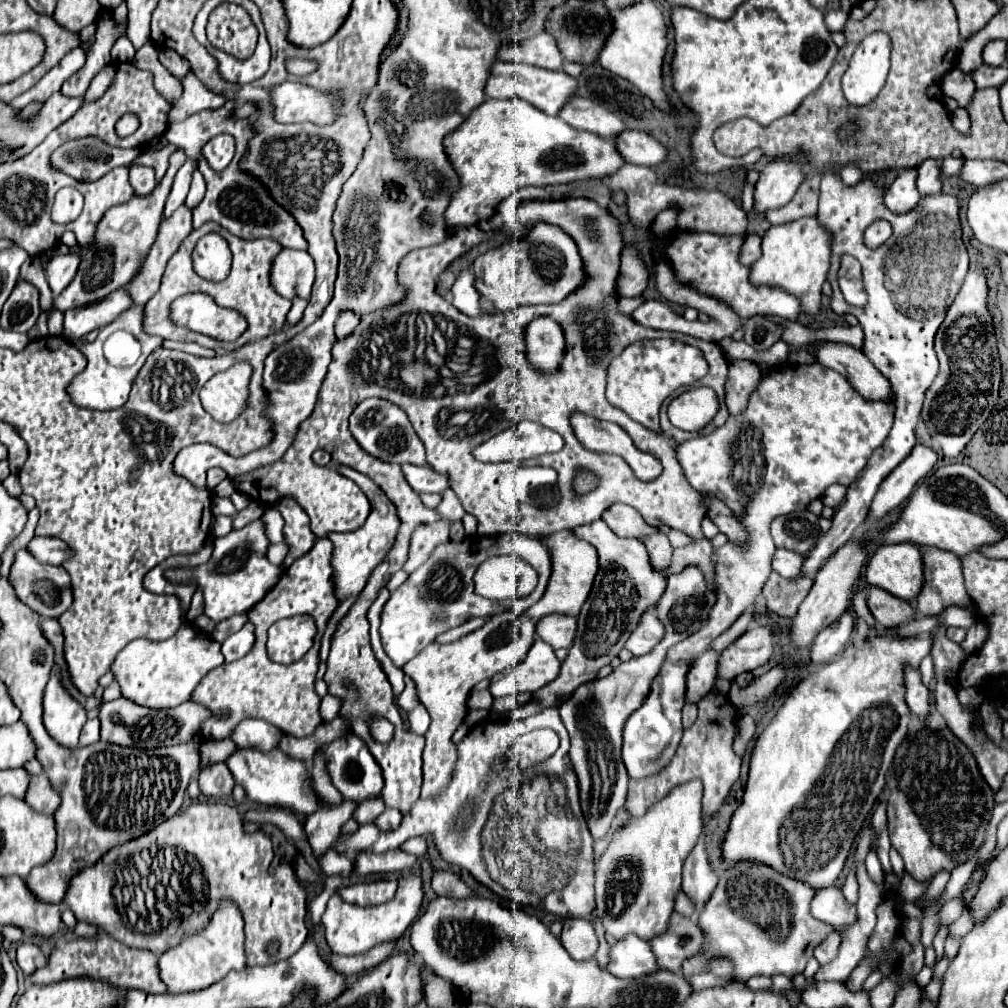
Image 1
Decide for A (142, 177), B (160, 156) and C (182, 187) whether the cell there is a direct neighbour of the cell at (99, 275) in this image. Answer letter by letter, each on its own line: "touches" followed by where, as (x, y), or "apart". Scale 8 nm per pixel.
A: touches (146, 195)
B: touches (167, 166)
C: touches (170, 188)

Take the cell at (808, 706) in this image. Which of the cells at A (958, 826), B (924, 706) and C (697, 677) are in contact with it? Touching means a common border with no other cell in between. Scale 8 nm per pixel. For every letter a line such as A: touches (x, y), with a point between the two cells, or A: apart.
A: touches (892, 760)
B: touches (905, 689)
C: apart

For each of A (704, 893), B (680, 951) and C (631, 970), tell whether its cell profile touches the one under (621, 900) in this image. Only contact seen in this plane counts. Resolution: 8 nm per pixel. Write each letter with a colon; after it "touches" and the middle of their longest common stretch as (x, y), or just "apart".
A: touches (684, 861)
B: touches (665, 928)
C: touches (635, 935)

